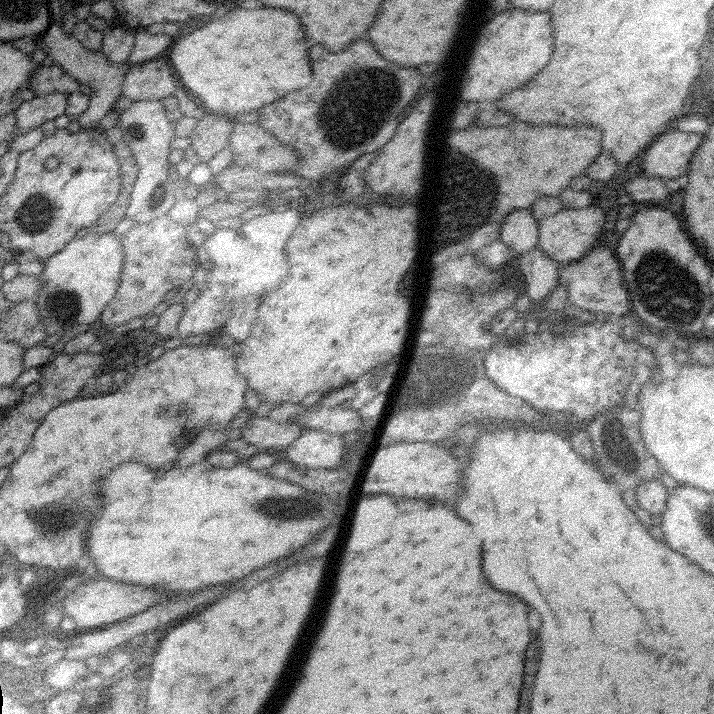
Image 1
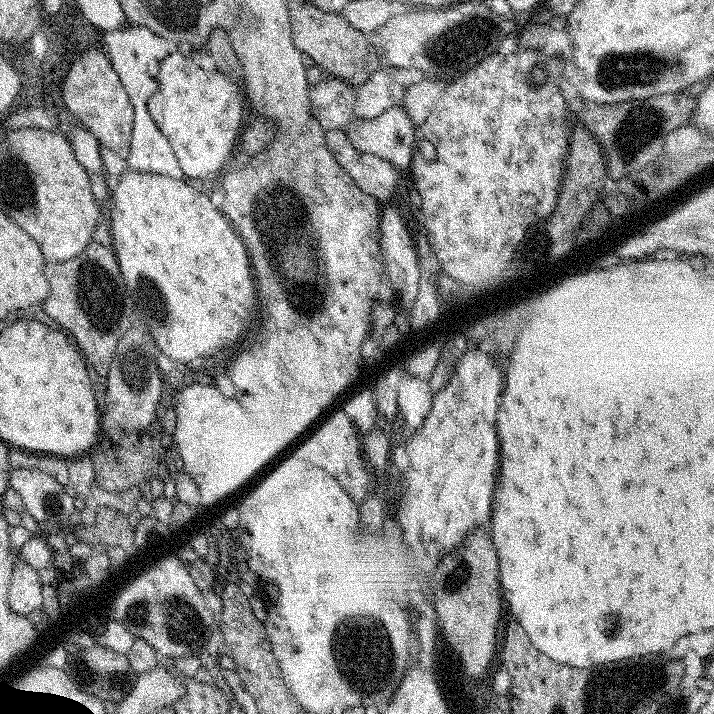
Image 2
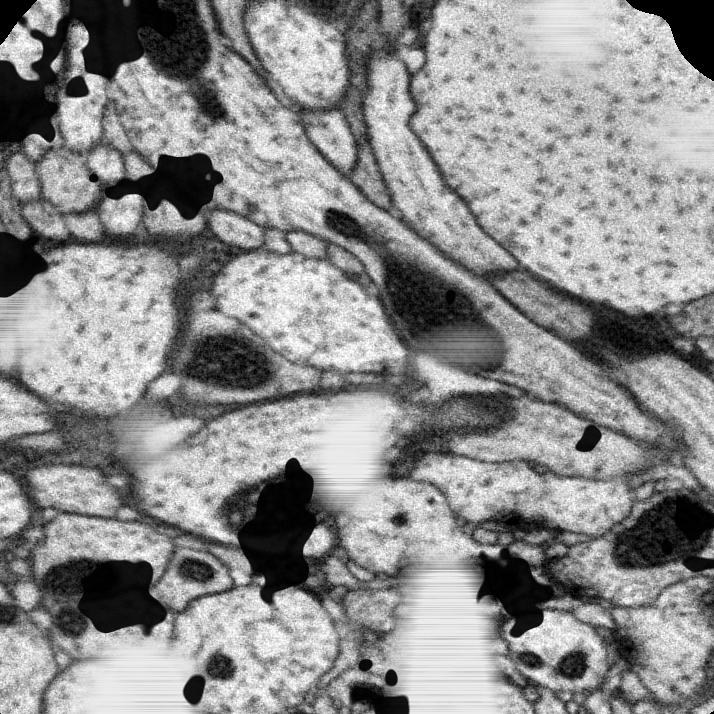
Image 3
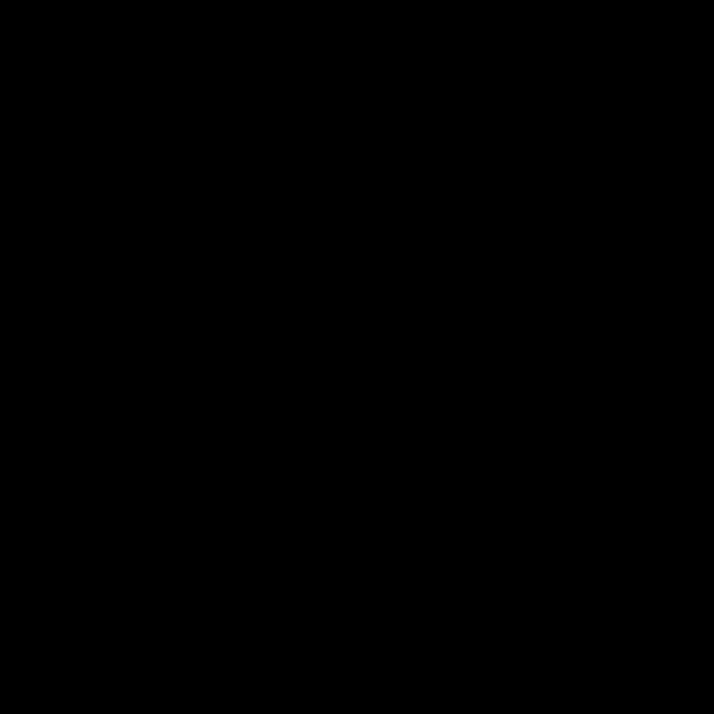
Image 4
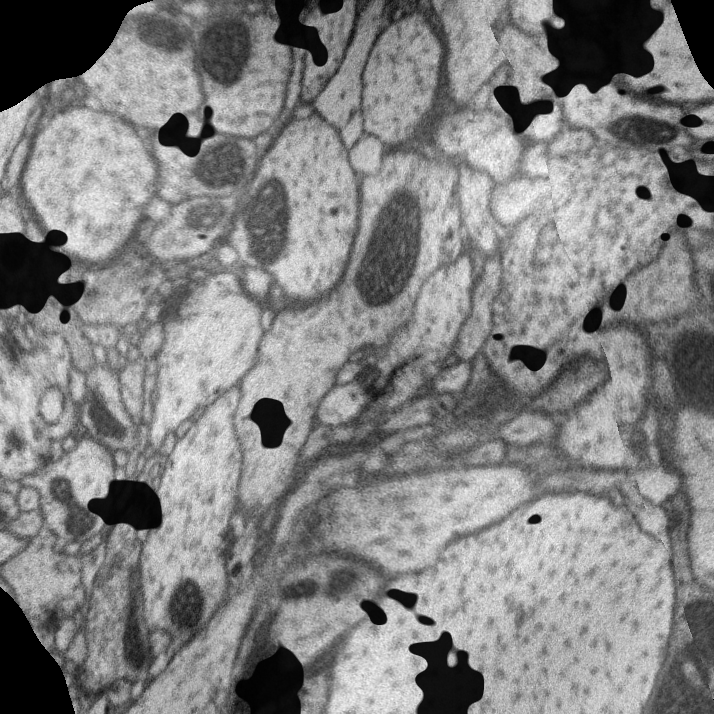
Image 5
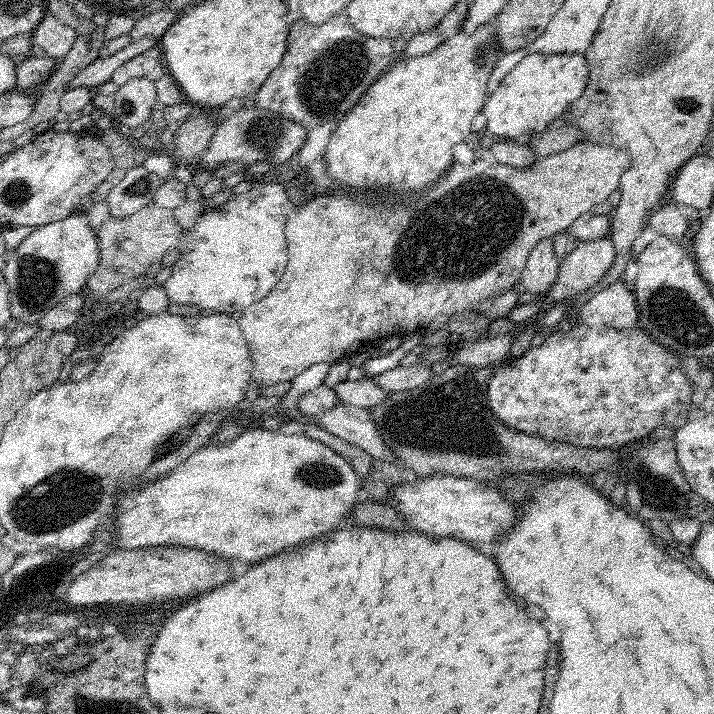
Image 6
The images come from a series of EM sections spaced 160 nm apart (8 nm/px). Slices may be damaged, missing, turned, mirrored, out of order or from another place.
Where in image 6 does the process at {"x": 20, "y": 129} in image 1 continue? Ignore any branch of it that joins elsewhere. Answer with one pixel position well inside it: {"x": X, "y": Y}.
{"x": 97, "y": 74}

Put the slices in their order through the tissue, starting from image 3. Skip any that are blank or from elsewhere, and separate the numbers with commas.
3, 5, 2, 6, 1

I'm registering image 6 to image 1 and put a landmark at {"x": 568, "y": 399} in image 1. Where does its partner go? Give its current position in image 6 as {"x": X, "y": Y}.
{"x": 579, "y": 422}

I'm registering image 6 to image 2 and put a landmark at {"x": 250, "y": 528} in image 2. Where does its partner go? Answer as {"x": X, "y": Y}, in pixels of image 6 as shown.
{"x": 143, "y": 332}

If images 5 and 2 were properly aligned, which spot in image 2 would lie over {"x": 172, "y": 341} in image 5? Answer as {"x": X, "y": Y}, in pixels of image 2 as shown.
{"x": 201, "y": 484}

